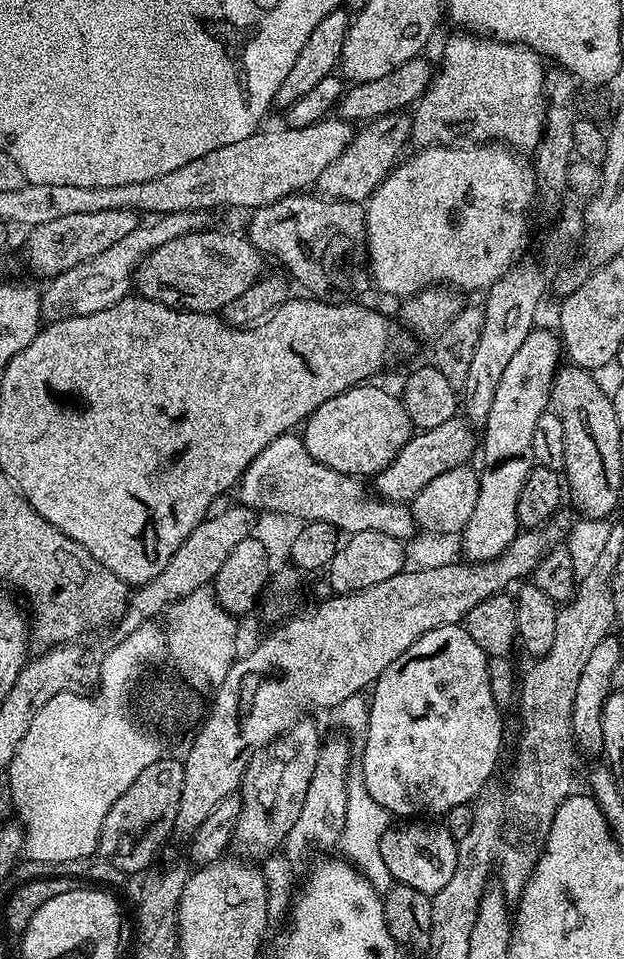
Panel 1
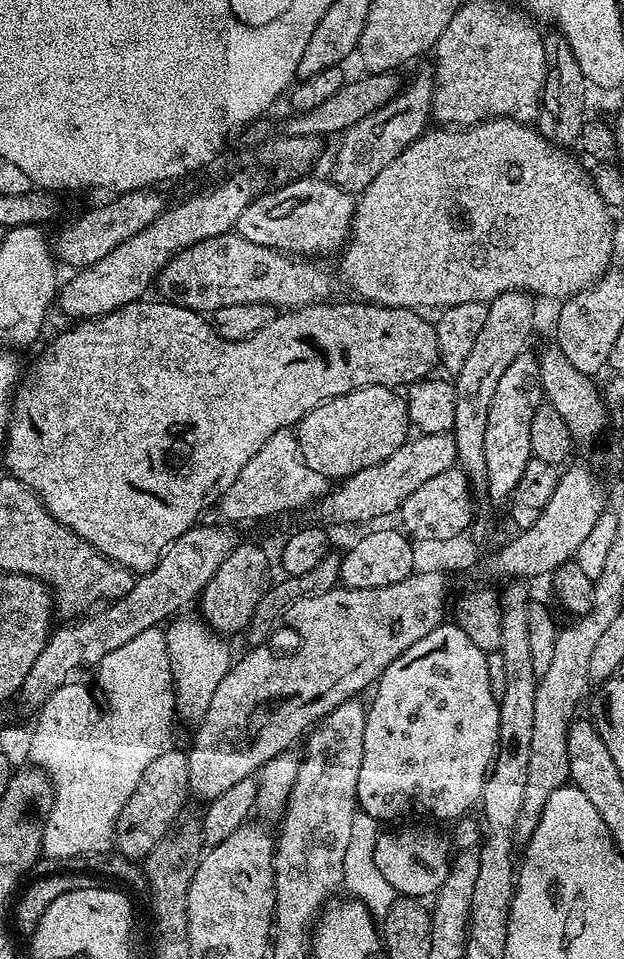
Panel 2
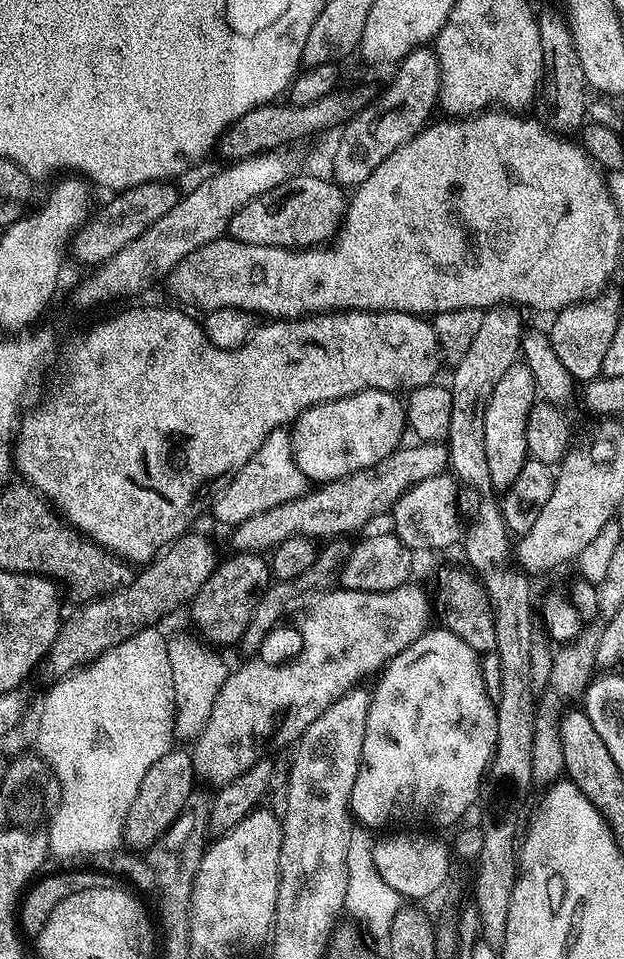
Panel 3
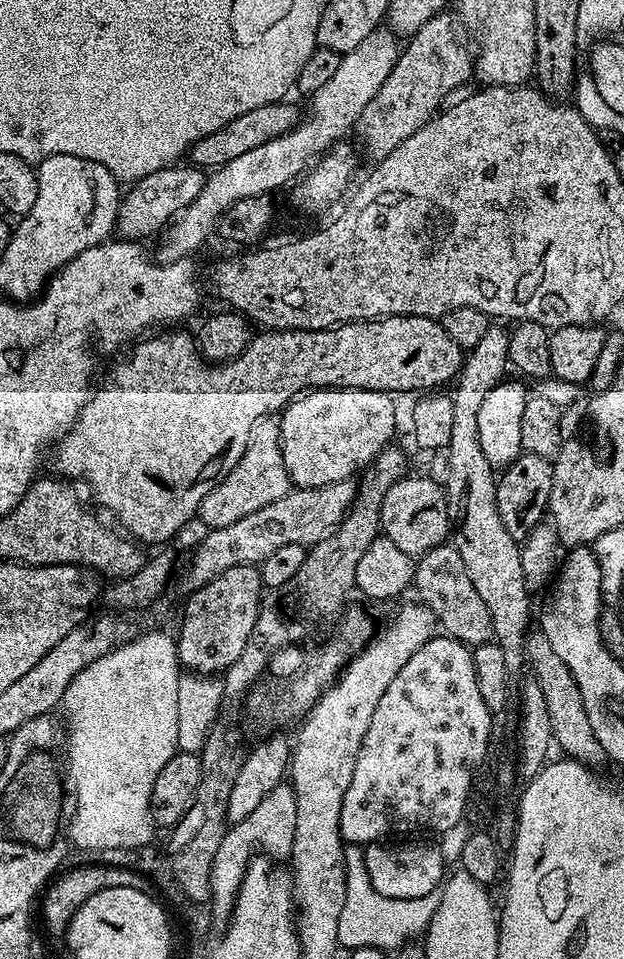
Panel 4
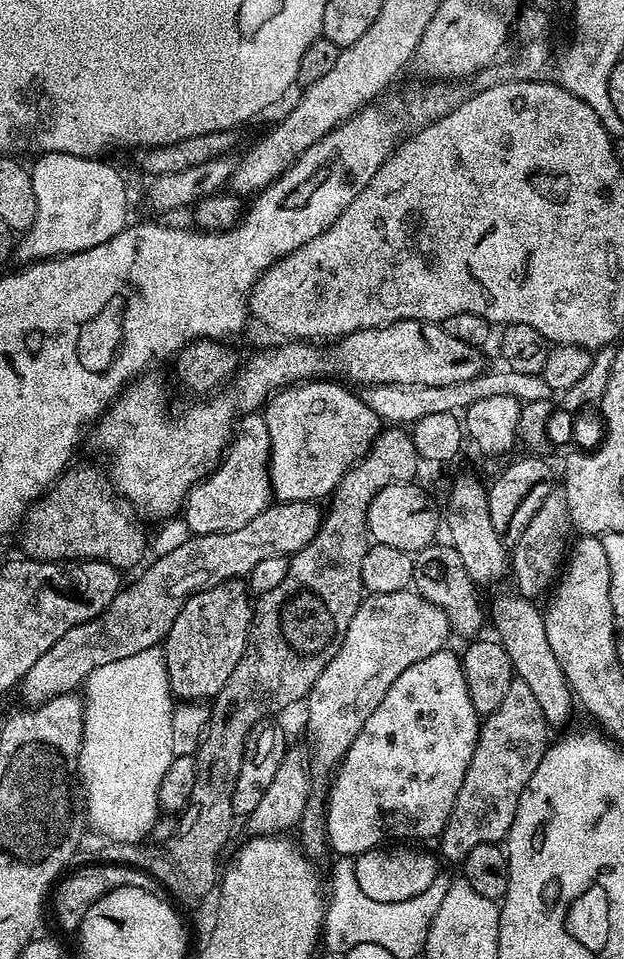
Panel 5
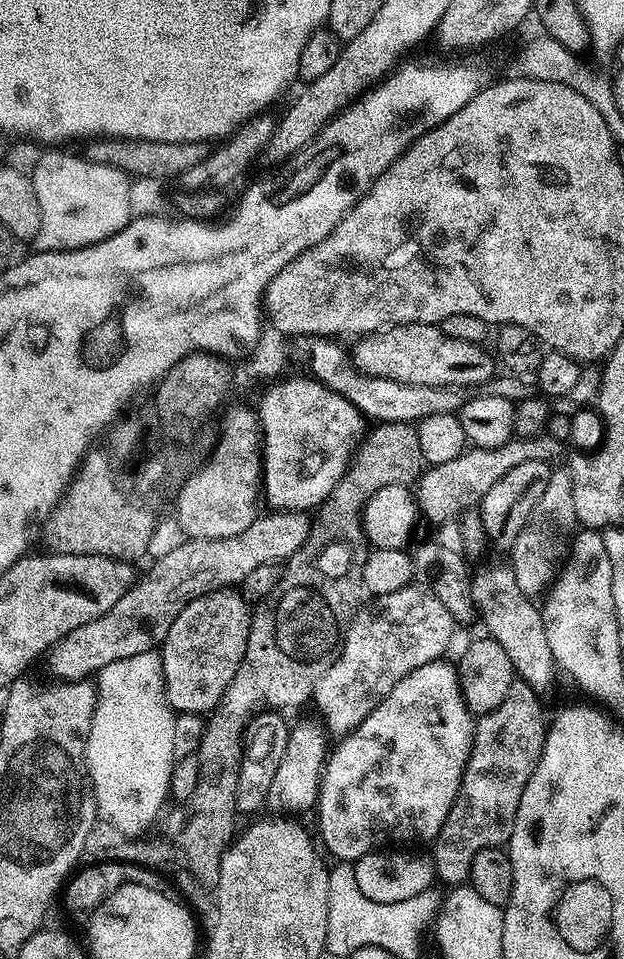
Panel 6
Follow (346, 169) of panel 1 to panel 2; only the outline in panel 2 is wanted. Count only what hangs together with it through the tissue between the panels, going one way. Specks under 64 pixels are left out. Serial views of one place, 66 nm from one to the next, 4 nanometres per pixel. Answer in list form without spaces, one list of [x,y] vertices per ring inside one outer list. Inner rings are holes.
[[[420,72],[409,84],[407,81],[401,92],[393,100],[386,102],[386,106],[374,110],[374,114],[366,114],[362,122],[354,122],[354,126],[344,131],[339,137],[340,149],[336,152],[336,161],[332,164],[332,183],[346,192],[363,192],[366,186],[370,186],[370,182],[374,182],[374,178],[378,178],[384,167],[390,166],[390,162],[394,162],[394,158],[398,158],[398,154],[406,150],[406,146],[423,136],[430,122],[433,87],[433,77],[429,73],[427,76]]]

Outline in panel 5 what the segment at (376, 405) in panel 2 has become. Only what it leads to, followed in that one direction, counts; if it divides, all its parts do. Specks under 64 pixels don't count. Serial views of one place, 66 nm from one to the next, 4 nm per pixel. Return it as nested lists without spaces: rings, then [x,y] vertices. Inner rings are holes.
[[[301,382],[281,388],[267,401],[262,415],[270,438],[268,475],[272,478],[272,494],[277,501],[323,501],[331,497],[340,480],[368,452],[382,431],[382,419],[359,395],[347,392],[338,384]]]

